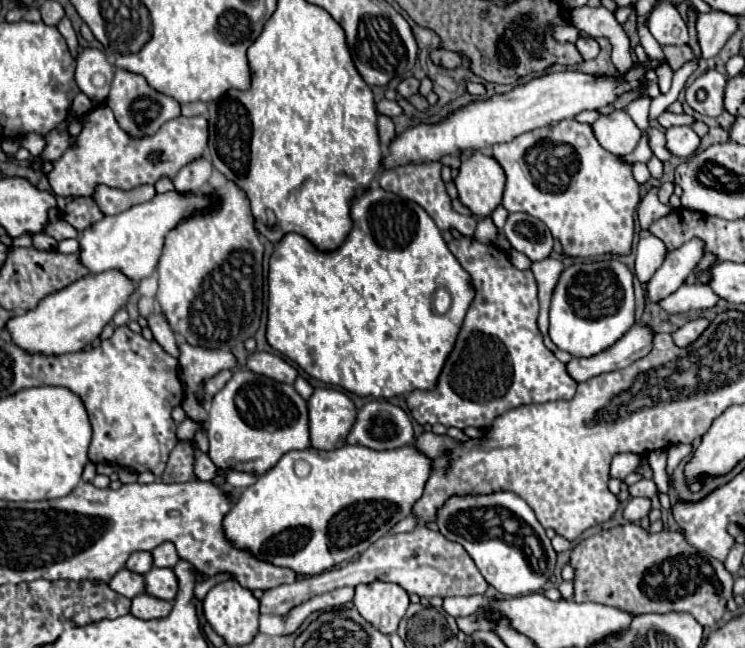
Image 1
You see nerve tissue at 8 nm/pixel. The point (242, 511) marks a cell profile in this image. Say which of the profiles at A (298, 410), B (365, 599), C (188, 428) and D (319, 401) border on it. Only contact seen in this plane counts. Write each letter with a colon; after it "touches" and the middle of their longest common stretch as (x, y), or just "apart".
A: touches (281, 457)
B: apart
C: apart
D: touches (327, 449)

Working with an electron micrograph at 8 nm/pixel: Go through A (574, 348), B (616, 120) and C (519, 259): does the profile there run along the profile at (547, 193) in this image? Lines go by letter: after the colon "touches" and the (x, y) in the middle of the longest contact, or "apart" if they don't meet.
A: touches (593, 258)
B: touches (601, 144)
C: apart

